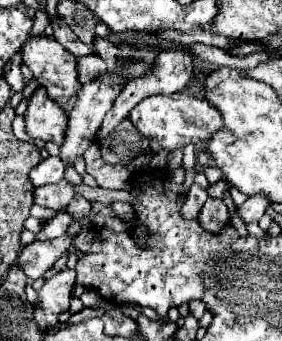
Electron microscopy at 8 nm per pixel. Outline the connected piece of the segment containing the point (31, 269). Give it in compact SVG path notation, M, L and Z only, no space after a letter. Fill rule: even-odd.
M62 235L52 241L34 241L20 249L18 255L18 267L30 277L40 279L54 263L60 259L66 249L72 245L74 235Z

